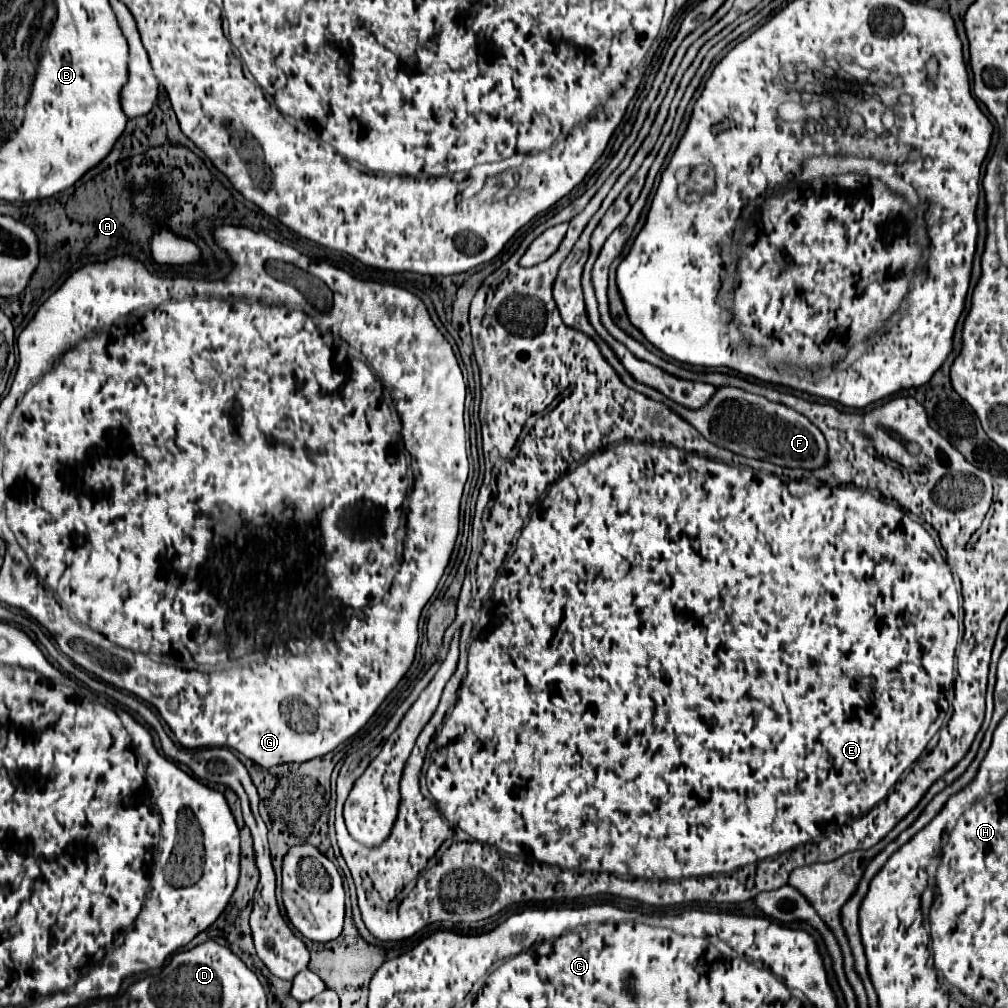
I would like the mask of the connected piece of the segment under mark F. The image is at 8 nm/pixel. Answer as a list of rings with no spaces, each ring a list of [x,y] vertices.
[[[639,381],[633,383],[633,389],[639,393],[645,393],[647,397],[653,397],[655,401],[663,401],[667,407],[671,407],[675,413],[679,413],[685,421],[689,421],[707,441],[715,443],[717,447],[725,447],[733,453],[771,461],[781,467],[805,467],[805,469],[819,469],[827,461],[827,445],[821,431],[809,423],[807,417],[797,413],[795,409],[765,399],[763,395],[755,395],[751,391],[723,385],[715,389],[715,395],[709,399],[707,405],[699,409],[687,409],[683,405],[677,405],[675,401],[669,401],[663,393],[657,389],[653,391],[649,385],[643,385]]]

